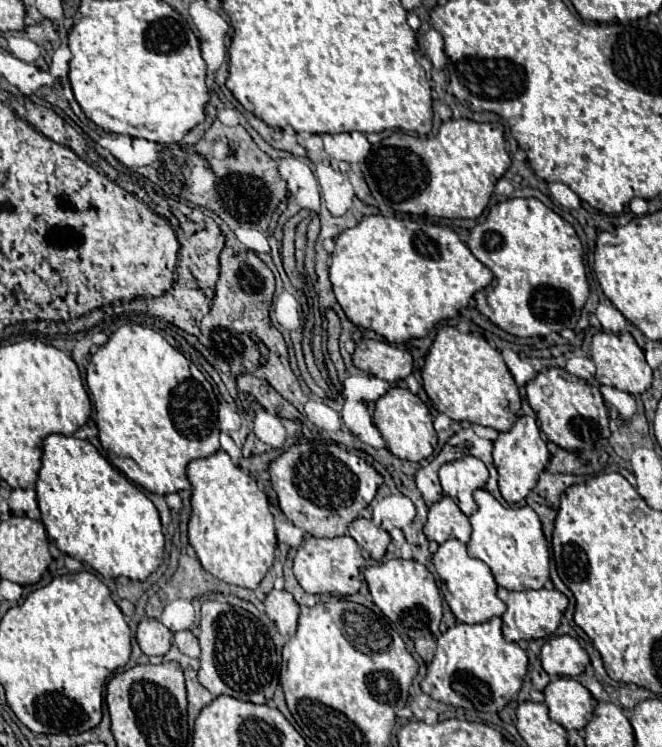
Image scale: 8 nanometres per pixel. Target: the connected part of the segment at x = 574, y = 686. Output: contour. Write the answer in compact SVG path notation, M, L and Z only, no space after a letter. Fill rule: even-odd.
M557 677L545 689L545 705L549 707L549 717L563 725L567 731L581 731L593 717L593 697L591 693L571 677Z

